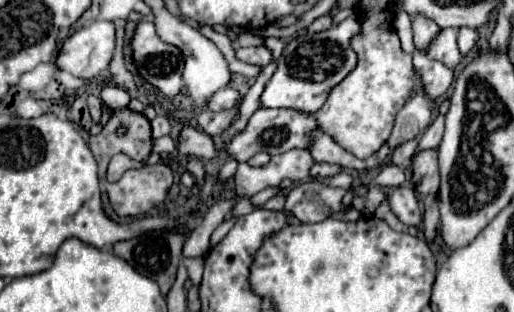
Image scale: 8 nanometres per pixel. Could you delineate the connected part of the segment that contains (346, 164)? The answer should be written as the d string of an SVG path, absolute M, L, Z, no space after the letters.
M314 132L312 134L314 142L310 146L310 154L316 162L328 162L328 164L336 164L336 166L342 166L346 170L366 170L366 168L372 168L372 166L378 166L384 162L384 158L388 156L388 146L382 146L372 158L366 158L366 160L360 160L356 156L352 156L350 152L346 152L344 148L340 148L328 134L324 132Z

